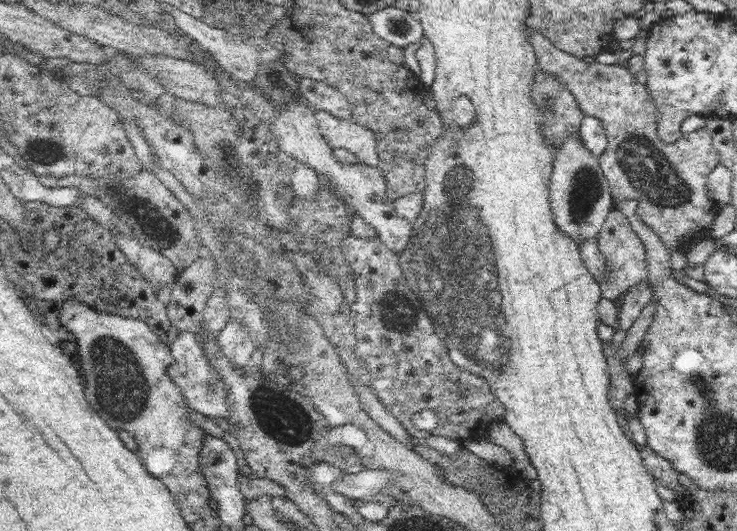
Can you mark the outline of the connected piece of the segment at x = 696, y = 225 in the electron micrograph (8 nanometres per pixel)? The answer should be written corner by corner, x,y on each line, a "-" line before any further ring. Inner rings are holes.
526,26
526,29
528,29
530,43
536,51
538,68
546,76
553,76
573,94
584,115
594,116
603,122
607,136
607,147
599,156
599,163
610,183
613,206
617,208
616,202
637,200
638,216
659,236
659,239
669,250
672,270
683,270
688,265
688,259
686,259
686,249
680,251
680,244
684,244
688,238
694,241
705,234
712,228
713,220
718,213
718,208
709,199
709,192
706,188
709,174
721,163
718,149
713,145
712,135
704,126
689,134
682,134
682,137
672,144
662,142
657,133
659,112
653,103
653,98
645,89
646,86
635,79
625,63
616,65
606,65
598,63
598,61
593,61
591,64
586,63
581,58
556,48
545,36
534,32
529,26

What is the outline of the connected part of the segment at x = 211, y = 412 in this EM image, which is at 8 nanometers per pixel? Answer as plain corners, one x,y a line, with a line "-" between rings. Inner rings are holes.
184,330
178,331
178,336
170,344
170,350
173,363
168,367
168,374
174,381
174,384
181,390
184,395
187,406
206,416
212,418
227,418
229,417
229,410
227,407
227,390
223,382
217,377
216,371
211,367
205,352
202,350
202,344
195,341
194,331

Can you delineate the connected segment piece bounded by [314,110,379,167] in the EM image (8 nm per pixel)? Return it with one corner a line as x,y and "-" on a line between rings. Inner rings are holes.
315,110
318,126
327,143
334,148
346,148
353,152
358,163
377,167
379,154
375,134
364,125
328,111

